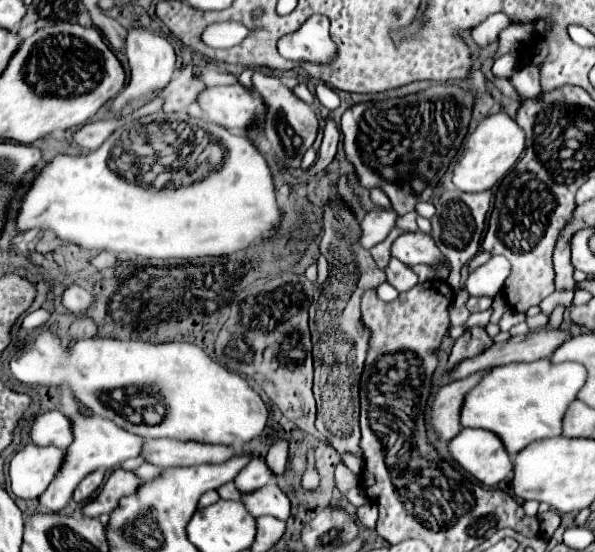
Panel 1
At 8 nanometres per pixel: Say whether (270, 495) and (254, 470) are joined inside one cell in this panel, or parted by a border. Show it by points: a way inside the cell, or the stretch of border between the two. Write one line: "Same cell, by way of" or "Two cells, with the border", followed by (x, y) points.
Two cells, with the border (242, 495), (249, 494), (254, 490), (267, 486), (269, 483), (271, 483), (271, 481), (274, 478)

